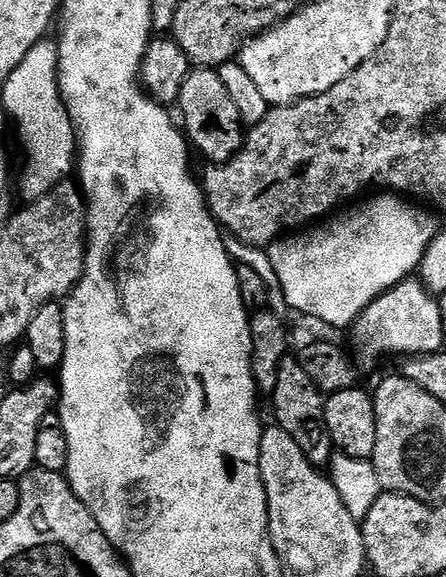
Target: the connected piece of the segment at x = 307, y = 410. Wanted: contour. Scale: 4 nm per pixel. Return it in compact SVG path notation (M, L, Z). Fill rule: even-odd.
M286 359L280 365L276 385L270 394L272 413L276 416L275 424L304 452L304 457L315 467L324 467L334 456L334 446L324 430L324 397L313 387L306 373L302 371L299 360Z

